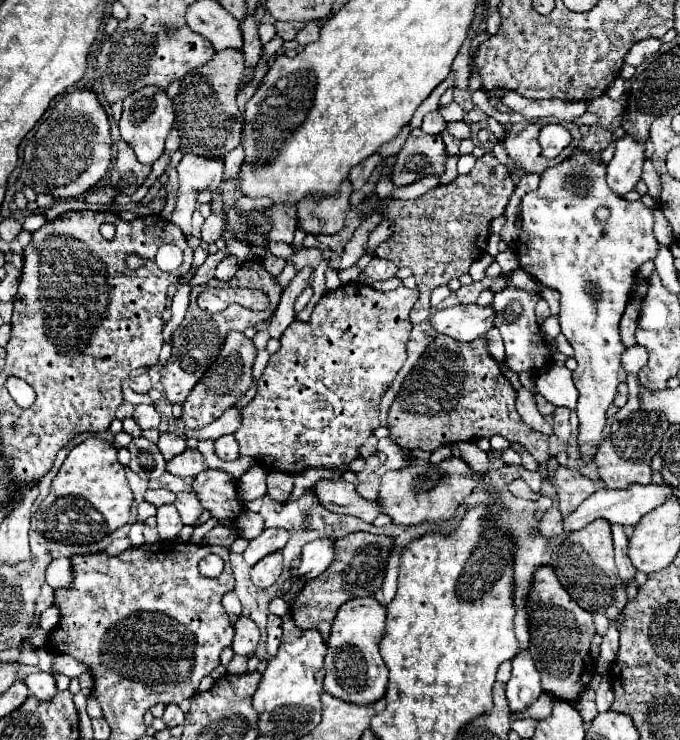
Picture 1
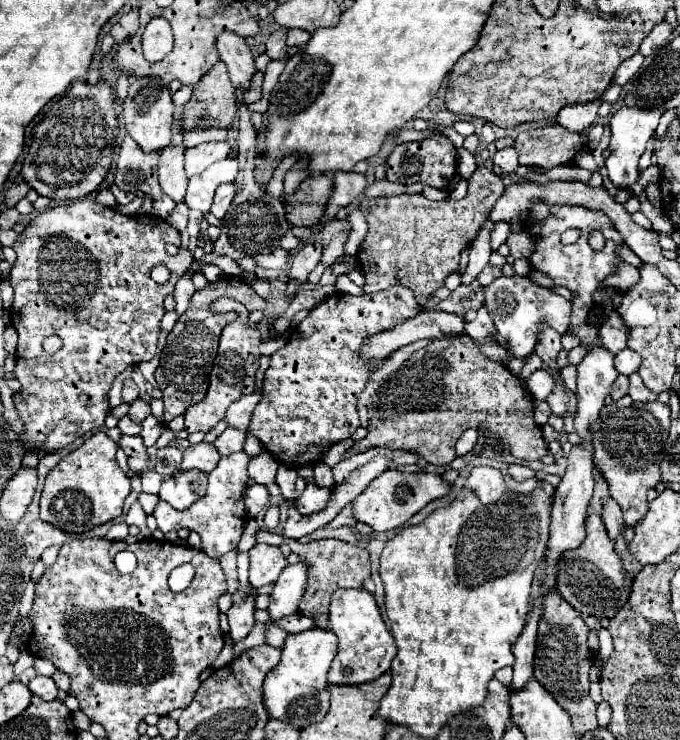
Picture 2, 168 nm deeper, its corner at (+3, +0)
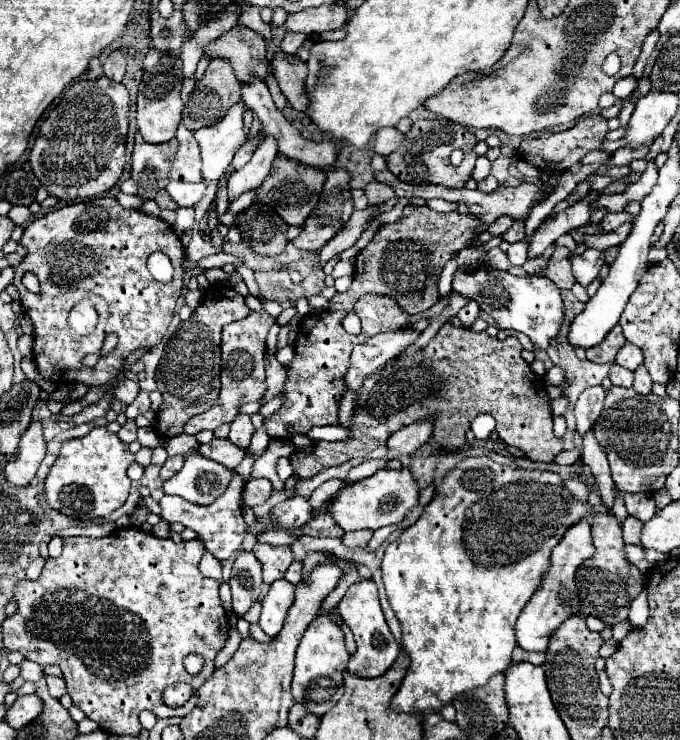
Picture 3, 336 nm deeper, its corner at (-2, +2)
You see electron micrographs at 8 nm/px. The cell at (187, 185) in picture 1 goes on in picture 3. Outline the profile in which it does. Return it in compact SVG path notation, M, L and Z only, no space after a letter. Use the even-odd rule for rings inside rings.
M240 100L228 114L214 126L206 126L194 132L202 150L202 177L205 180L219 181L224 170L230 166L236 150L246 142L242 114L246 104Z

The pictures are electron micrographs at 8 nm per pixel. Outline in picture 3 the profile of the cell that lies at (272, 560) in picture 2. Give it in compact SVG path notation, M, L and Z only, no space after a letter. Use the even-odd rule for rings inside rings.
M256 544L252 548L256 558L262 562L262 578L266 584L272 584L284 576L294 556L288 546L272 546L272 544Z

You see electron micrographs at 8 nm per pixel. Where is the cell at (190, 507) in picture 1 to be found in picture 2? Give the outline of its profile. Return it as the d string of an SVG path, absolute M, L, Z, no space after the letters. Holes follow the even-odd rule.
M177 472L161 484L159 498L177 510L187 510L197 502L207 488L207 474L203 472Z

